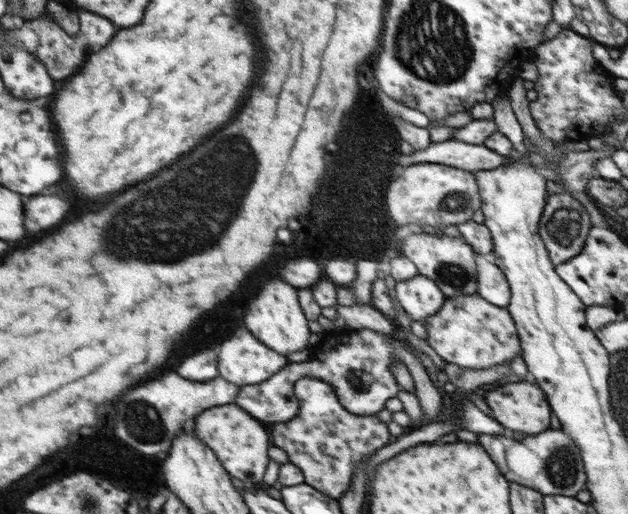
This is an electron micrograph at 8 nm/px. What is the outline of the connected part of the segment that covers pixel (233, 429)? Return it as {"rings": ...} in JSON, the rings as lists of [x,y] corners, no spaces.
{"rings":[[[238,404],[209,408],[203,414],[199,414],[199,418],[196,417],[193,423],[195,429],[199,428],[197,430],[199,436],[203,436],[203,440],[207,440],[211,448],[215,448],[215,452],[219,452],[219,460],[223,460],[223,468],[227,468],[231,476],[239,478],[247,485],[253,482],[253,487],[255,482],[263,480],[267,470],[267,460],[269,460],[267,458],[269,434],[259,420],[247,414],[246,409],[241,410]]]}

